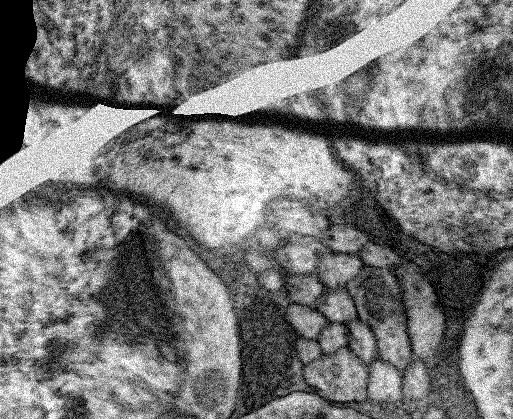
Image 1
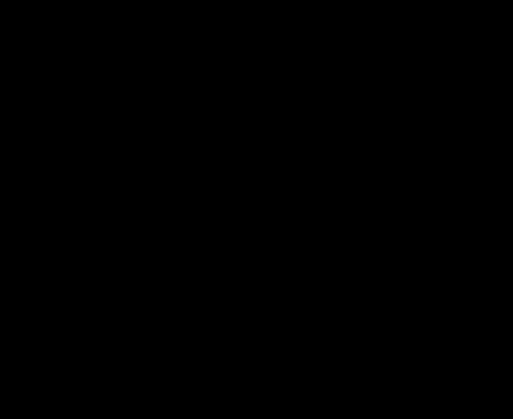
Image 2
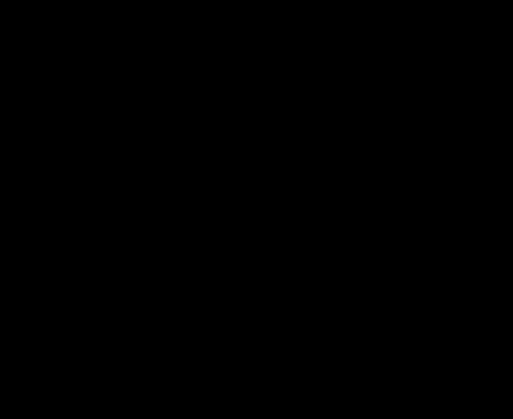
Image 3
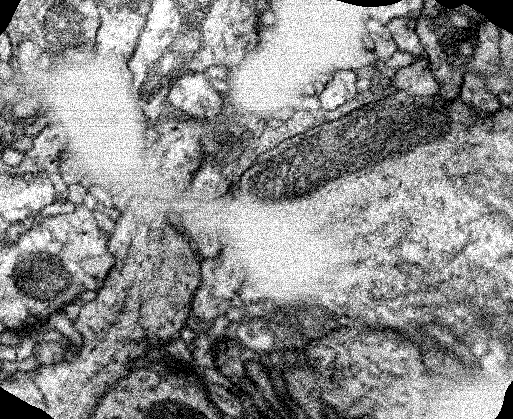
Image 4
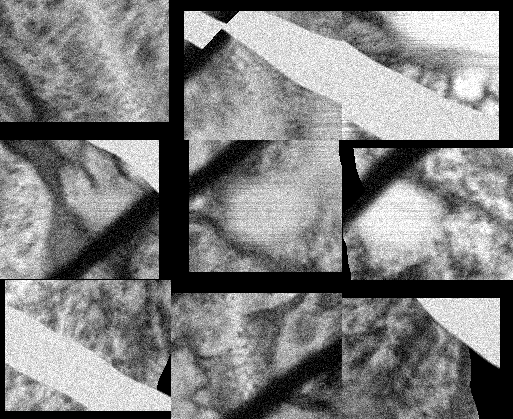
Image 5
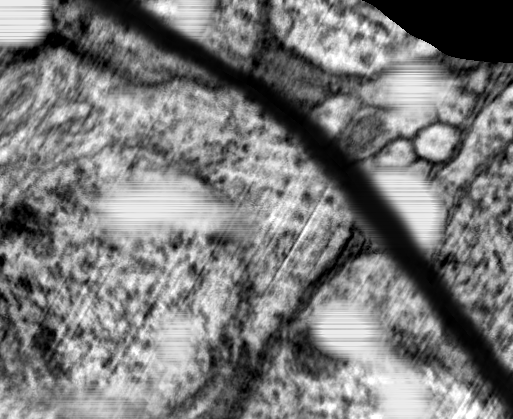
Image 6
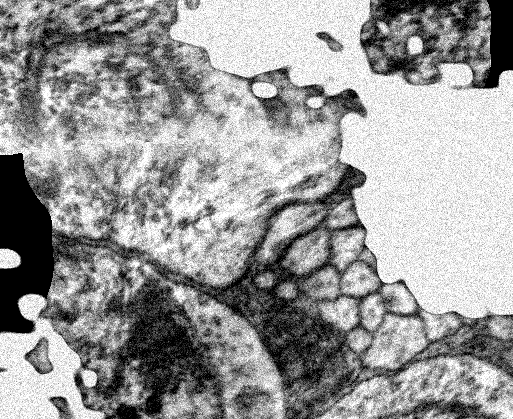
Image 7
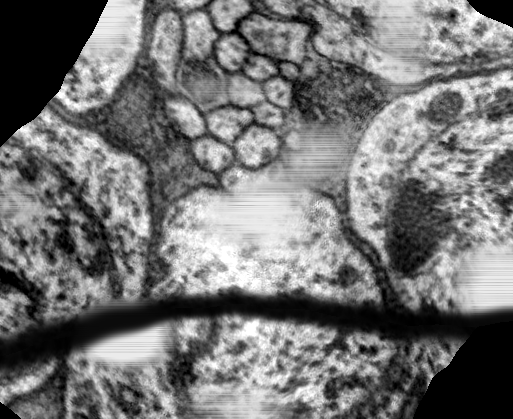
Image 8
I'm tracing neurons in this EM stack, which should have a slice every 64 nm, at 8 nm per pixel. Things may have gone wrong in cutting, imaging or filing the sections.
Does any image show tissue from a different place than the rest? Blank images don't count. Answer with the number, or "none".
4

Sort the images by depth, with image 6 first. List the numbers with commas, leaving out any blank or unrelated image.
6, 8, 5, 7, 1

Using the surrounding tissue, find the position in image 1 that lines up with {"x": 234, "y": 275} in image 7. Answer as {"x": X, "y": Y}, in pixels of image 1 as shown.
{"x": 232, "y": 245}

